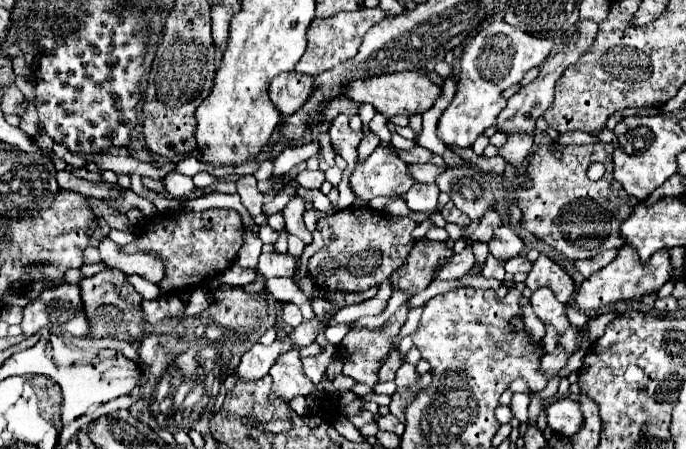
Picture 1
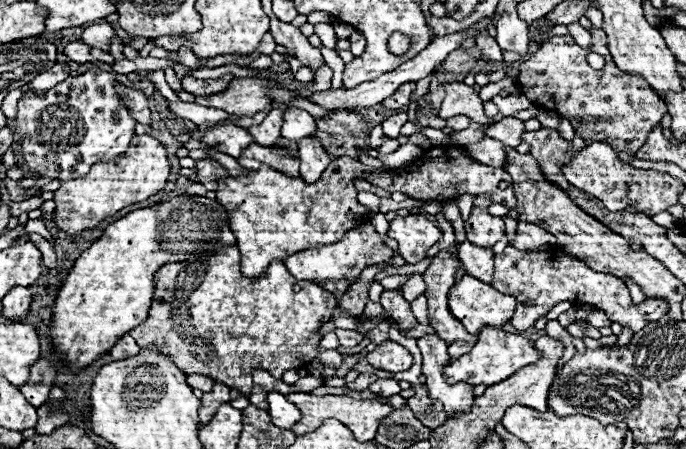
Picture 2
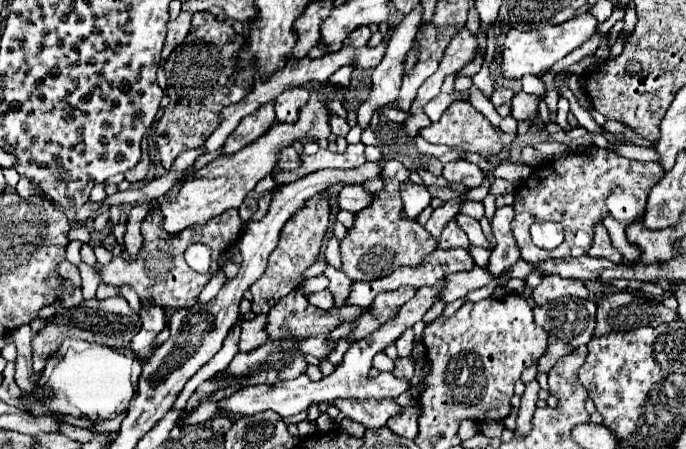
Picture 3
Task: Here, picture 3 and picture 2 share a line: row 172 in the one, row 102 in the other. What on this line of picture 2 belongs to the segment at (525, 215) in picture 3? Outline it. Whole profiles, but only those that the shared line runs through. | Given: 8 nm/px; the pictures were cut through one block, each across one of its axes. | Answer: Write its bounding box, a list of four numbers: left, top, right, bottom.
[518,26,666,164]

